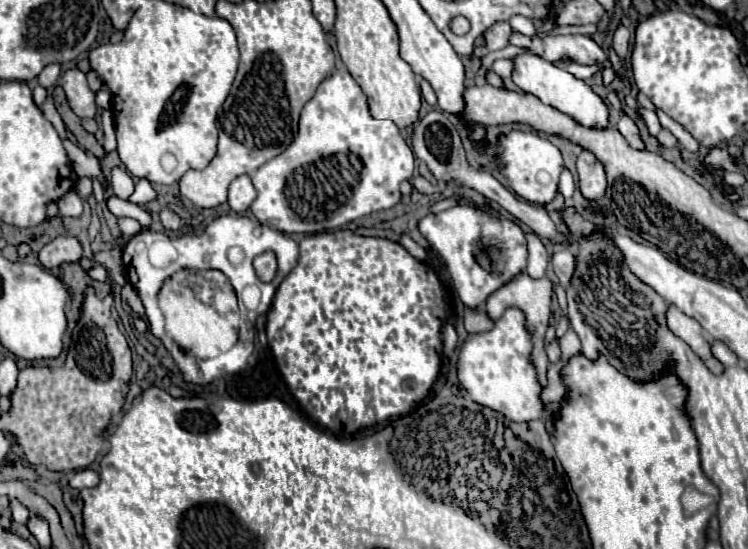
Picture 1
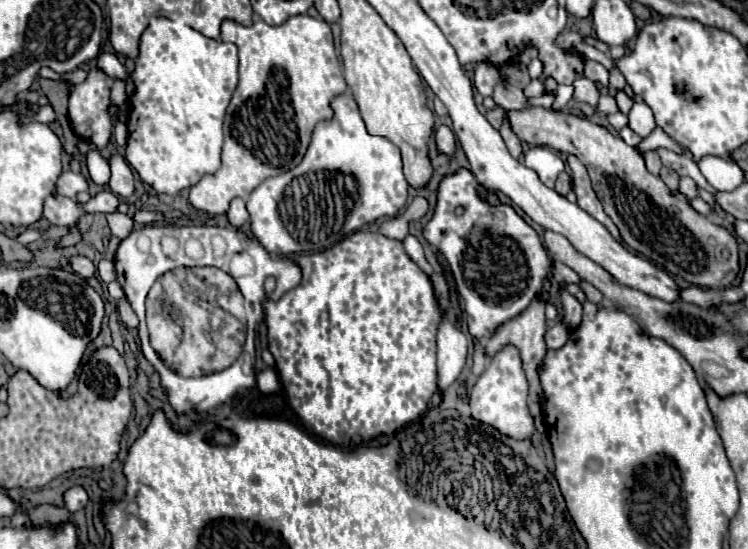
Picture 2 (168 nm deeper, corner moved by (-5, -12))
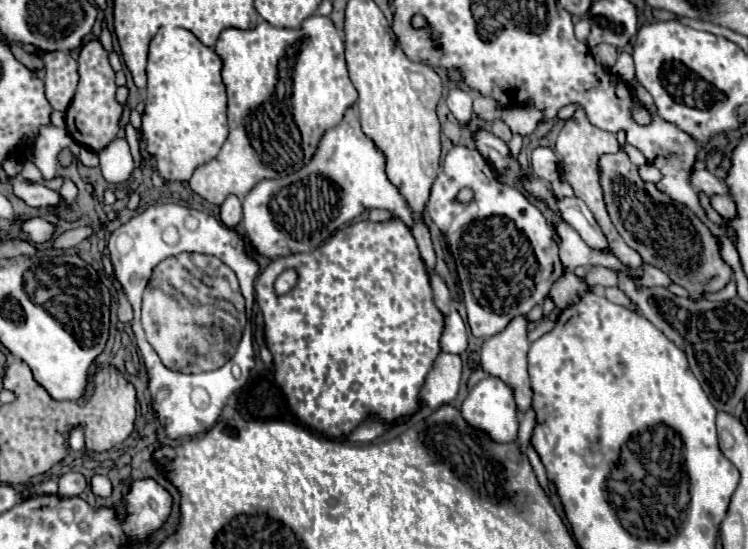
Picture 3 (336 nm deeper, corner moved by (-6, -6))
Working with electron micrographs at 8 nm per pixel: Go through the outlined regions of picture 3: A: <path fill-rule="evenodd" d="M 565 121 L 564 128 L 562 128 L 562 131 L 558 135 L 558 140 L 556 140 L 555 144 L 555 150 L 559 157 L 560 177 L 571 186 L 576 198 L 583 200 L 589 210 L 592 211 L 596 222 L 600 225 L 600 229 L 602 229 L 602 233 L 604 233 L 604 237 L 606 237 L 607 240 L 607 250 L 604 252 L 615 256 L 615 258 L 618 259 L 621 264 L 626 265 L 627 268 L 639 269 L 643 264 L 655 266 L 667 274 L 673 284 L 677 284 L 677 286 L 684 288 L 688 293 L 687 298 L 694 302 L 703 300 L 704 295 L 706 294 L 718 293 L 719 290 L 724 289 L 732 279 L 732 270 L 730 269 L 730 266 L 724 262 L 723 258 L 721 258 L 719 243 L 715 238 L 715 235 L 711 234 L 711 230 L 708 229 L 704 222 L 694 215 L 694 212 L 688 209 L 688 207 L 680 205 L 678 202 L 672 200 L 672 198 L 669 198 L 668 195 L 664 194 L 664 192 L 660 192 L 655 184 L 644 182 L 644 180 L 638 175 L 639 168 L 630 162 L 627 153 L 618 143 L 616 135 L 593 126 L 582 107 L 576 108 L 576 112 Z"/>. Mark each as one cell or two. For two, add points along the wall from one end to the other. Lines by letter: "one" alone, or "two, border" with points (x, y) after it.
A: two, border (620, 146), (616, 152), (603, 154), (598, 159), (600, 189), (612, 224), (644, 263)

